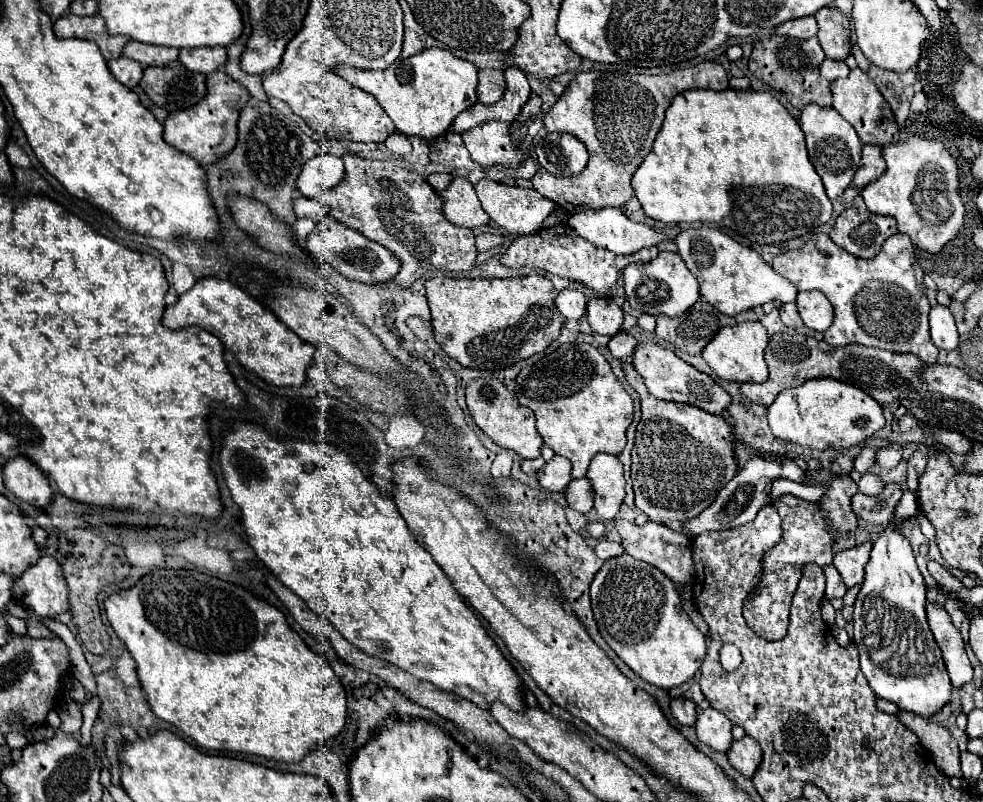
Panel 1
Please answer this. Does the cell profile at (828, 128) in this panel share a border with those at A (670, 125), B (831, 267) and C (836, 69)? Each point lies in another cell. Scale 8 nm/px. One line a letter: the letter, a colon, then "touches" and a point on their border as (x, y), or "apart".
A: touches (812, 163)
B: apart
C: apart

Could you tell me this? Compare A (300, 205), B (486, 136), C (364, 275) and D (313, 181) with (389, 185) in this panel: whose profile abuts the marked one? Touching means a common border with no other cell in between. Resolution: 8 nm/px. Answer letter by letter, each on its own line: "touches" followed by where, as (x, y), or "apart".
A: touches (324, 204)
B: apart
C: touches (372, 240)
D: touches (339, 182)

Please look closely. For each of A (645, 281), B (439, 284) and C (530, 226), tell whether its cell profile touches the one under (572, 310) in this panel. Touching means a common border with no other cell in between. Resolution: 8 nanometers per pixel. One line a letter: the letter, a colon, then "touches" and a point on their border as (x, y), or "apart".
A: apart
B: touches (557, 308)
C: apart

